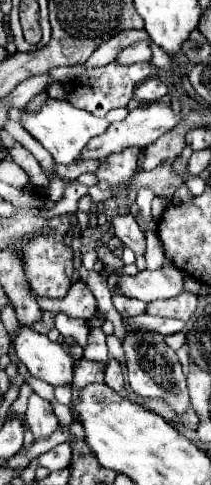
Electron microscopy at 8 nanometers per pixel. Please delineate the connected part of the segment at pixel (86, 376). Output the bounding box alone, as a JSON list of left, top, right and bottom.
[73,359,103,393]

